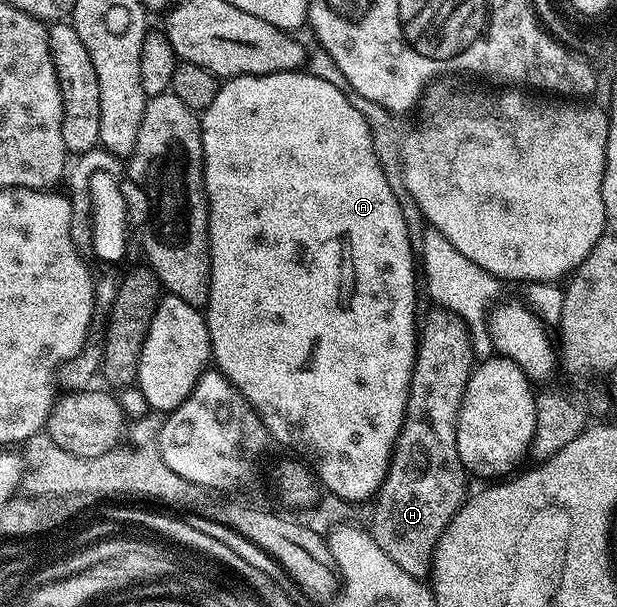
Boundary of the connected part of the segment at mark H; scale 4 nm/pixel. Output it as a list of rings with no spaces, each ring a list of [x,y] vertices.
[[[432,308],[424,311],[423,321],[417,336],[417,359],[413,365],[413,375],[409,385],[409,399],[405,409],[405,423],[401,426],[401,437],[395,447],[395,457],[390,465],[385,483],[375,495],[373,506],[373,527],[371,533],[375,544],[411,576],[425,580],[433,568],[433,553],[439,536],[464,504],[467,497],[465,478],[467,471],[459,456],[457,447],[457,421],[459,408],[463,404],[463,392],[467,380],[473,374],[473,338],[469,335],[470,323],[455,310]]]

